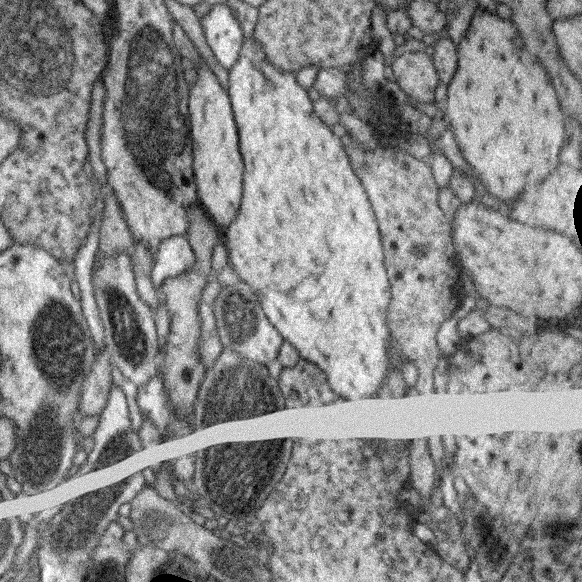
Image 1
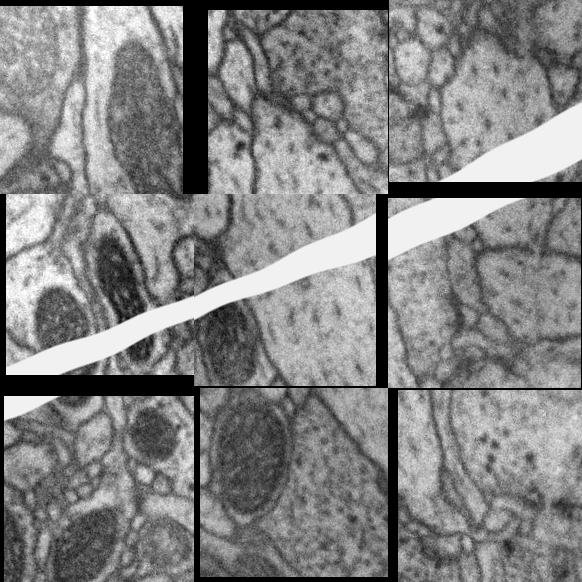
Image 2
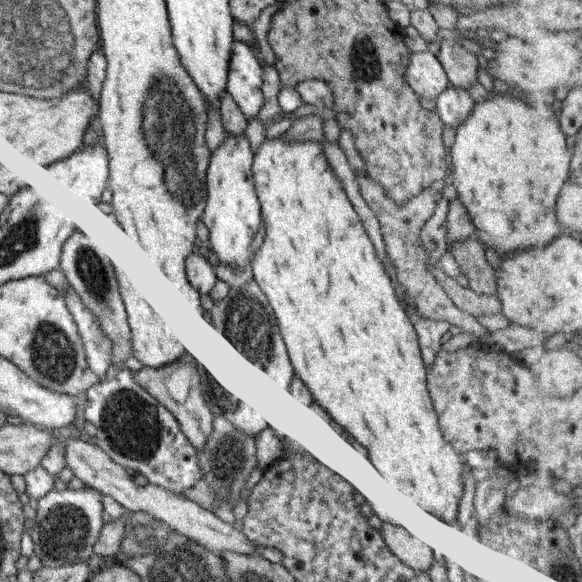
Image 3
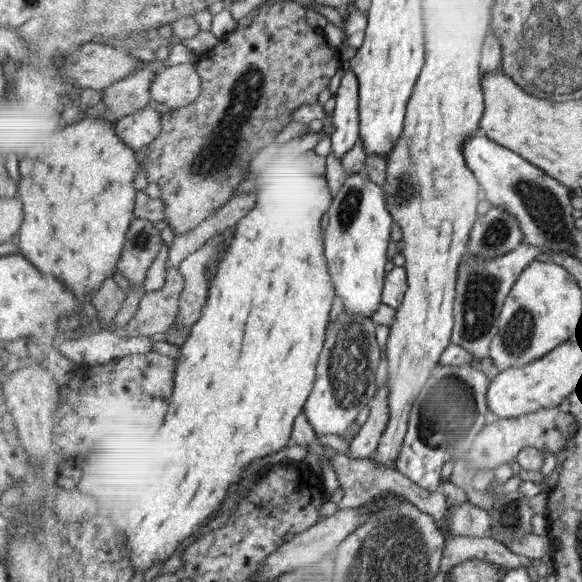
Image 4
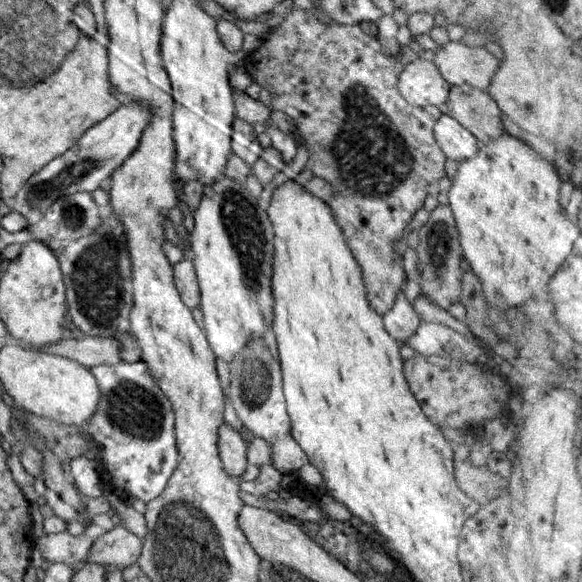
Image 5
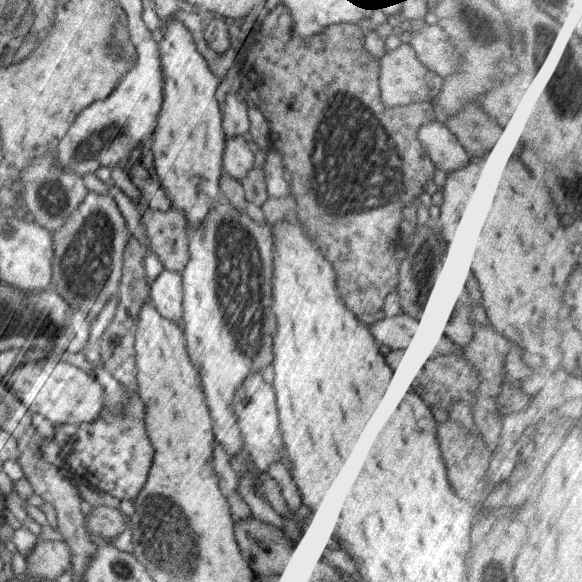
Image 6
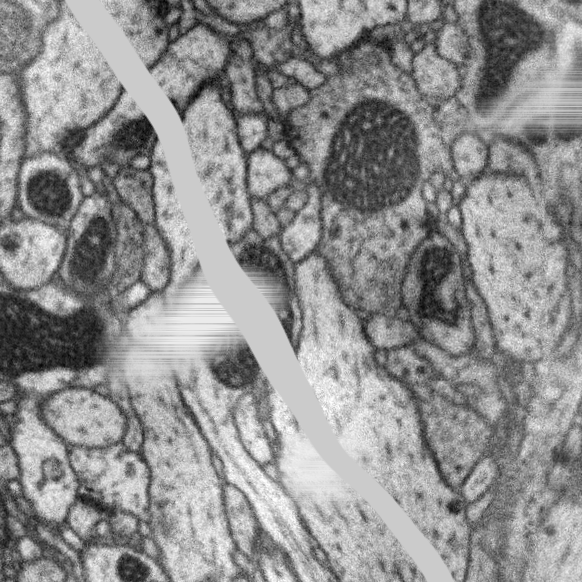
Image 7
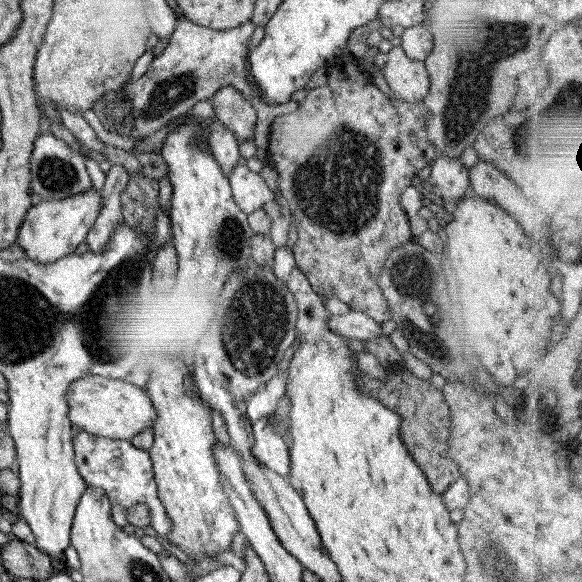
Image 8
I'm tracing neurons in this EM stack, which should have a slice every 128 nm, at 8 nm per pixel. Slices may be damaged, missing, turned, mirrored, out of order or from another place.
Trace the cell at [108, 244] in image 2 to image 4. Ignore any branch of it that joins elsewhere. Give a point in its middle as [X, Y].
[496, 234]

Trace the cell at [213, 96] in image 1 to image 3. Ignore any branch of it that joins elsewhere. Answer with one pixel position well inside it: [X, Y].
[231, 215]

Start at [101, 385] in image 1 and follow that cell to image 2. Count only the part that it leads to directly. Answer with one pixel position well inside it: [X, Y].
[93, 439]

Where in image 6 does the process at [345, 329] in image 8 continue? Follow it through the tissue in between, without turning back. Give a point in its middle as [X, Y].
[401, 332]

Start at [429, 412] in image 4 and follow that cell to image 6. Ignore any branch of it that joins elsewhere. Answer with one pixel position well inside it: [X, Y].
[121, 466]

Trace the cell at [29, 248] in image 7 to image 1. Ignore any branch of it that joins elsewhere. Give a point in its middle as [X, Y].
[45, 350]

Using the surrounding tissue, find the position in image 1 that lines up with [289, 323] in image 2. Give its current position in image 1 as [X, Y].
[295, 301]

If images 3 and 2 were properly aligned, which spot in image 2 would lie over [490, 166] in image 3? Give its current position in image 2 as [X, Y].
[478, 139]

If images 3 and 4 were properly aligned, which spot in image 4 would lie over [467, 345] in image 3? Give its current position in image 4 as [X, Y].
[124, 354]

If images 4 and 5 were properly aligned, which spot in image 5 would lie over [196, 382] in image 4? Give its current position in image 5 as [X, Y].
[392, 381]

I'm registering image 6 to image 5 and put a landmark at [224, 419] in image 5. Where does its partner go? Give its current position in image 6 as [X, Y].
[211, 419]

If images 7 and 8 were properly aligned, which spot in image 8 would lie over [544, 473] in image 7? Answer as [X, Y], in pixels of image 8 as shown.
[540, 481]

